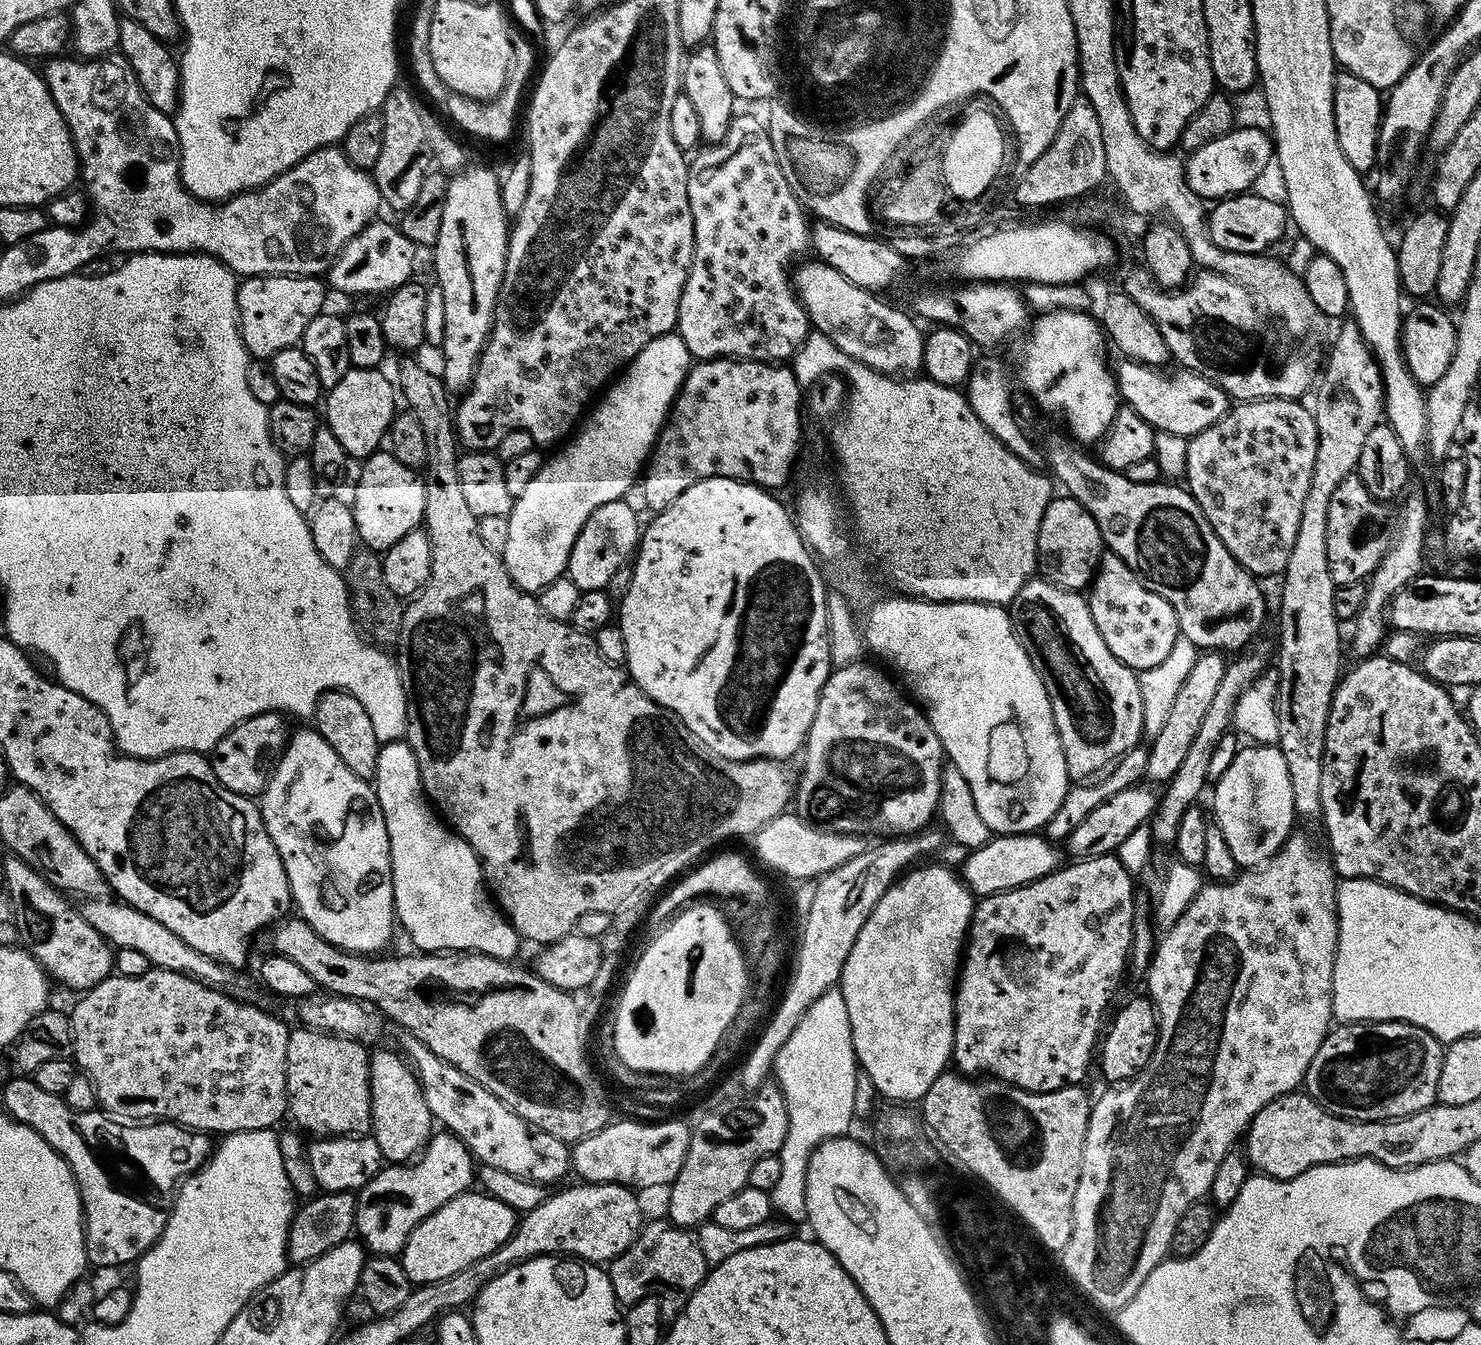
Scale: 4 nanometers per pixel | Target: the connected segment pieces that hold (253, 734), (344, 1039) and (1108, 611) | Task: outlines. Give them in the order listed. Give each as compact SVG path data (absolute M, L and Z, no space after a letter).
M263 712L238 722L238 726L231 728L212 748L210 763L214 778L218 778L226 790L234 790L234 794L256 798L264 793L276 763L288 745L290 727L284 720L287 719L279 712Z
M296 1026L288 1033L286 1042L286 1090L288 1091L288 1116L296 1119L295 1127L305 1133L313 1132L316 1138L327 1138L329 1136L359 1136L367 1133L372 1126L372 1095L370 1094L370 1070L368 1062L370 1052L361 1041L351 1040L349 1036L337 1036L331 1032L318 1032L315 1028L307 1026Z
M1105 551L1101 555L1086 599L1090 606L1090 618L1094 618L1094 626L1098 626L1098 634L1102 634L1110 654L1137 673L1158 666L1158 662L1170 654L1174 642L1181 635L1174 606L1147 588L1136 572L1113 552Z

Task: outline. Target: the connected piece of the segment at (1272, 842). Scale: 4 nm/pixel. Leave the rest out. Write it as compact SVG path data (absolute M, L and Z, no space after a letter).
M1248 746L1250 748L1241 747L1236 753L1234 762L1230 762L1230 766L1226 766L1226 774L1222 774L1222 778L1215 781L1216 788L1216 816L1214 823L1222 830L1222 838L1226 838L1226 846L1230 846L1230 854L1234 854L1237 865L1244 870L1256 870L1260 865L1267 864L1268 859L1284 845L1284 841L1292 835L1294 825L1292 820L1297 819L1296 811L1294 810L1294 793L1290 791L1290 773L1286 771L1286 758L1282 758L1279 747L1276 746Z

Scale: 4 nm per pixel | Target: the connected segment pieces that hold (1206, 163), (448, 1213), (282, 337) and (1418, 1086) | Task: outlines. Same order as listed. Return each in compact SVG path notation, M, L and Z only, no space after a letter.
M1237 126L1222 138L1206 142L1202 150L1194 150L1187 157L1184 177L1188 180L1190 190L1200 196L1201 201L1215 202L1225 196L1239 196L1247 193L1248 188L1274 160L1274 141L1267 131L1260 128L1243 128Z
M469 1190L450 1198L450 1202L438 1206L434 1214L414 1226L398 1259L412 1286L442 1282L442 1278L450 1278L450 1274L466 1270L470 1262L478 1262L478 1258L494 1254L494 1250L514 1234L517 1223L518 1213L506 1206L506 1202L498 1202L498 1198L483 1190Z
M249 276L239 281L236 290L236 309L240 321L240 337L249 357L267 361L278 350L297 347L303 341L306 326L320 312L325 311L323 279L314 276Z
M1402 1020L1344 1022L1333 1027L1304 1075L1303 1087L1328 1112L1351 1120L1393 1120L1426 1110L1437 1103L1438 1074L1442 1074L1445 1045L1425 1028Z

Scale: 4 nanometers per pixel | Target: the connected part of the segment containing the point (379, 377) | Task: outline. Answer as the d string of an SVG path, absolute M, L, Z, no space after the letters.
M351 367L342 382L338 382L338 386L327 389L327 399L322 404L322 416L326 427L334 430L334 438L342 442L349 457L367 458L377 451L385 443L390 422L398 411L397 389L393 381L391 384L382 373L380 368Z

